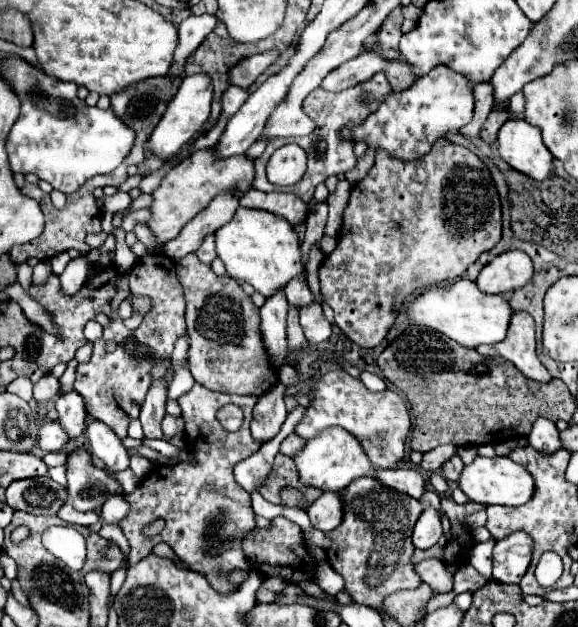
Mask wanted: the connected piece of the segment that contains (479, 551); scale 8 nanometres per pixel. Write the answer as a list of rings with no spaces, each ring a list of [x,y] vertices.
[[[492,538],[487,542],[478,542],[471,550],[469,564],[472,565],[485,578],[492,577],[492,552],[496,540]]]

